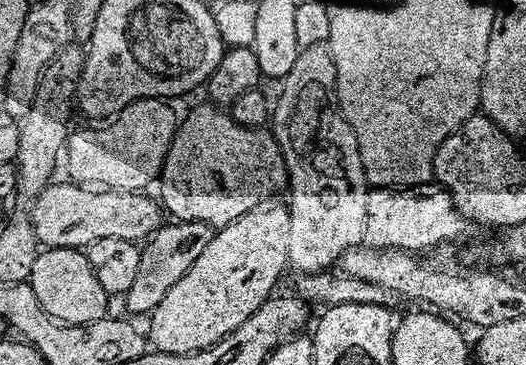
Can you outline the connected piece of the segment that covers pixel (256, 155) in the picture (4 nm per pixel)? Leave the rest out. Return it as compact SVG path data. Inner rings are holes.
M212 104L203 105L185 122L183 119L179 123L158 179L158 187L160 186L158 198L163 209L167 213L168 210L172 213L173 219L182 222L204 222L207 226L219 228L230 224L247 210L253 209L265 196L275 195L272 194L275 190L283 191L286 186L286 171L284 157L280 154L280 145L271 133L260 128L240 126L233 122L223 109Z

